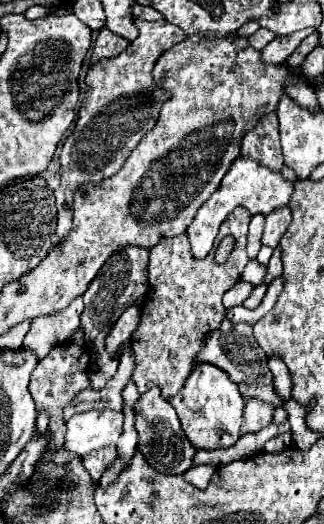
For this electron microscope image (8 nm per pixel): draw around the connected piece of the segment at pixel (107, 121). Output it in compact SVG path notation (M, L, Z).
M136 20L136 26L140 30L140 36L130 42L128 48L116 58L100 60L86 76L86 92L78 110L78 120L60 154L62 182L54 192L58 208L58 240L64 240L72 228L70 206L74 192L86 184L98 184L104 178L114 176L124 166L128 154L132 154L138 142L154 128L158 120L158 104L164 104L164 100L168 100L168 94L154 82L152 68L160 54L182 42L186 34L166 20Z

